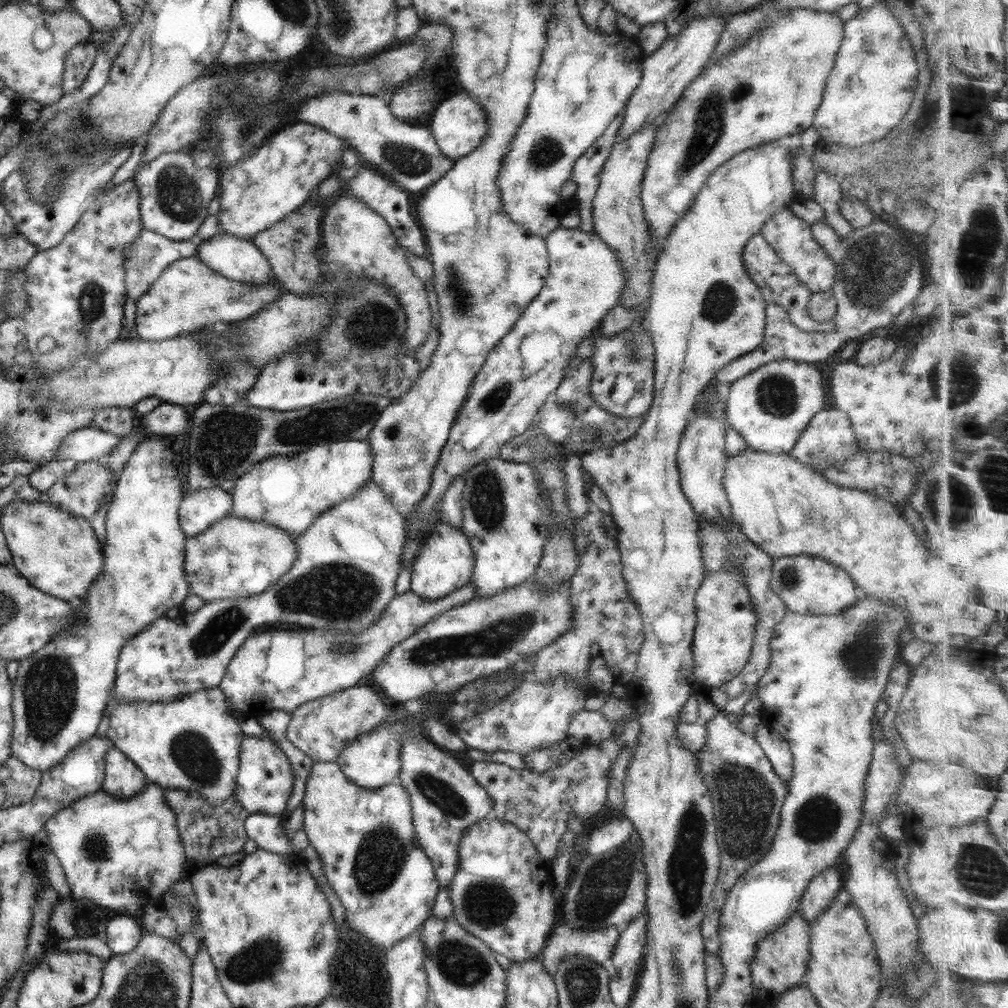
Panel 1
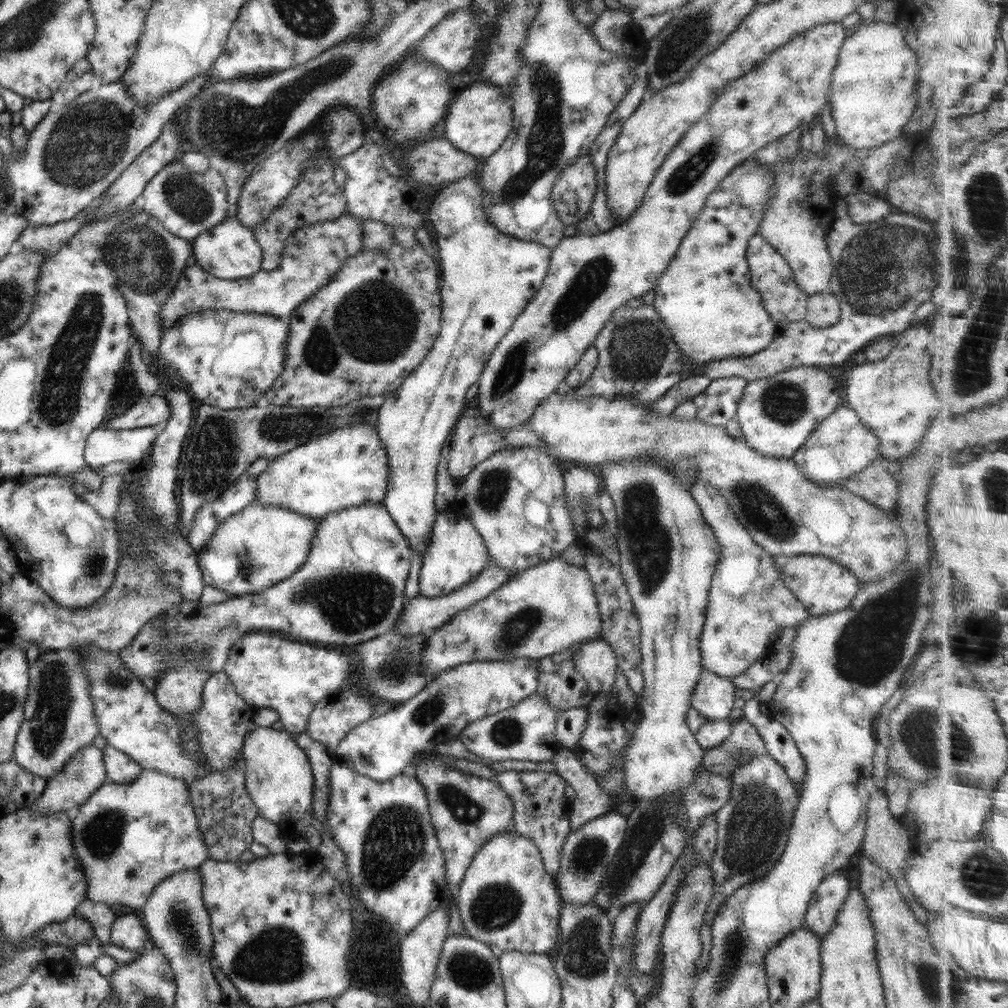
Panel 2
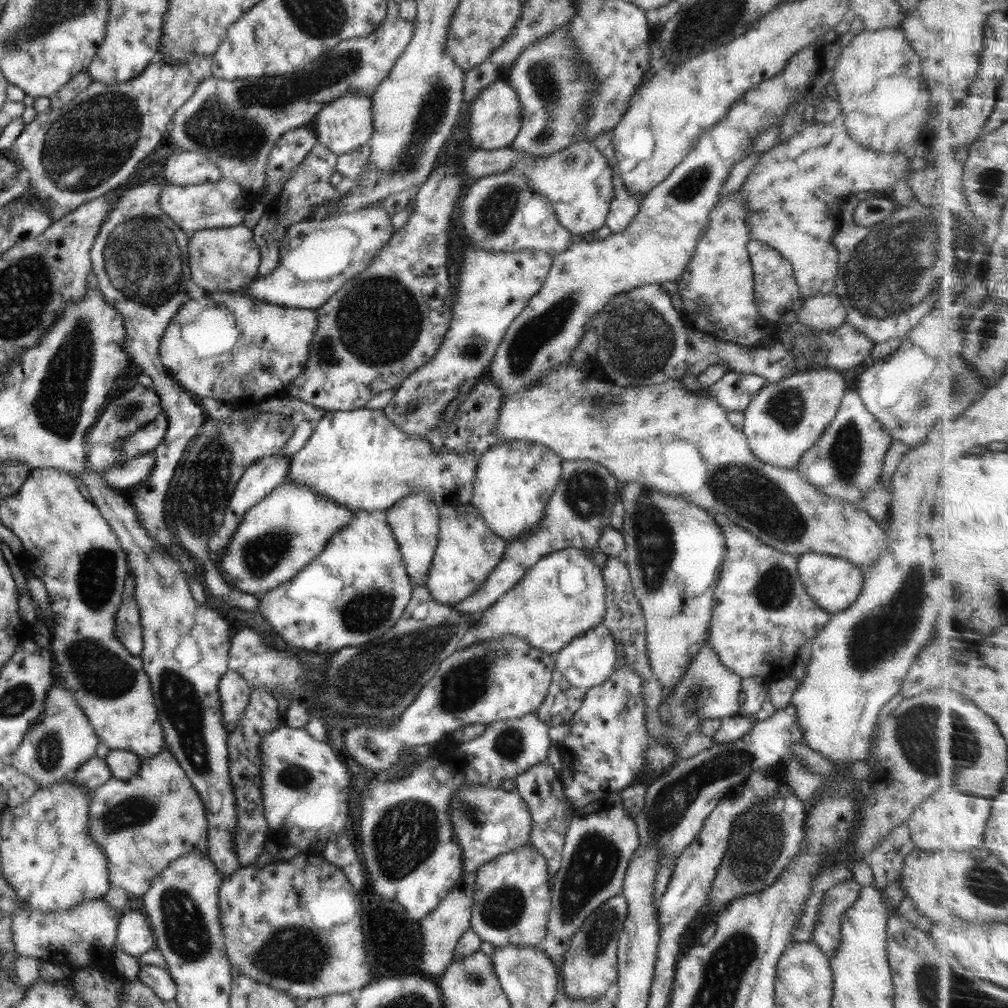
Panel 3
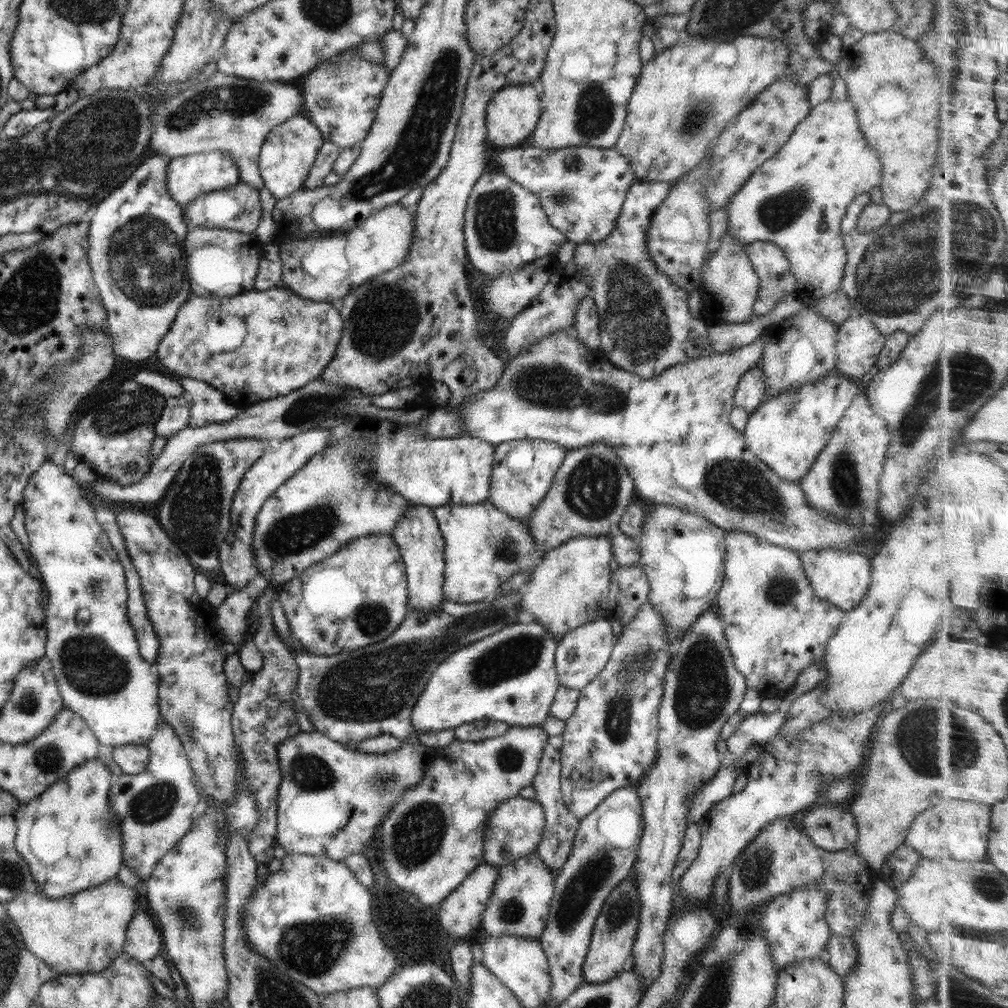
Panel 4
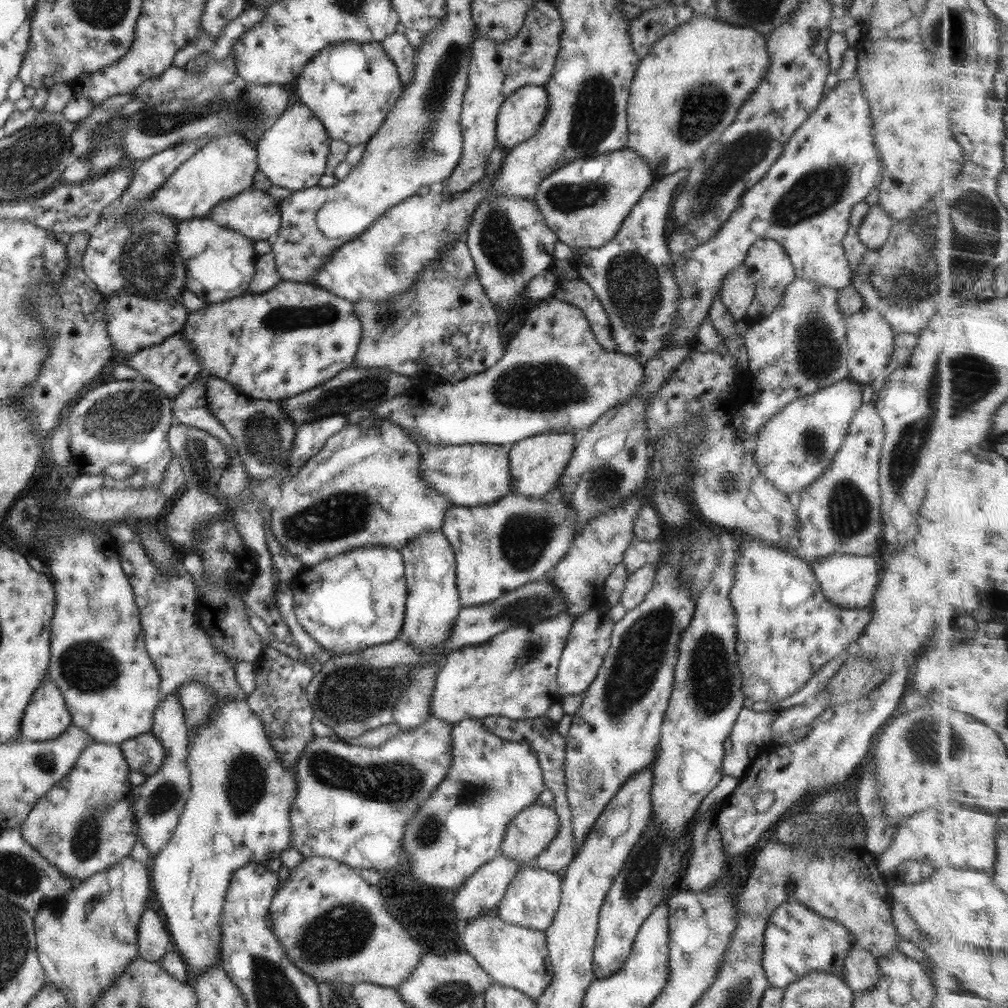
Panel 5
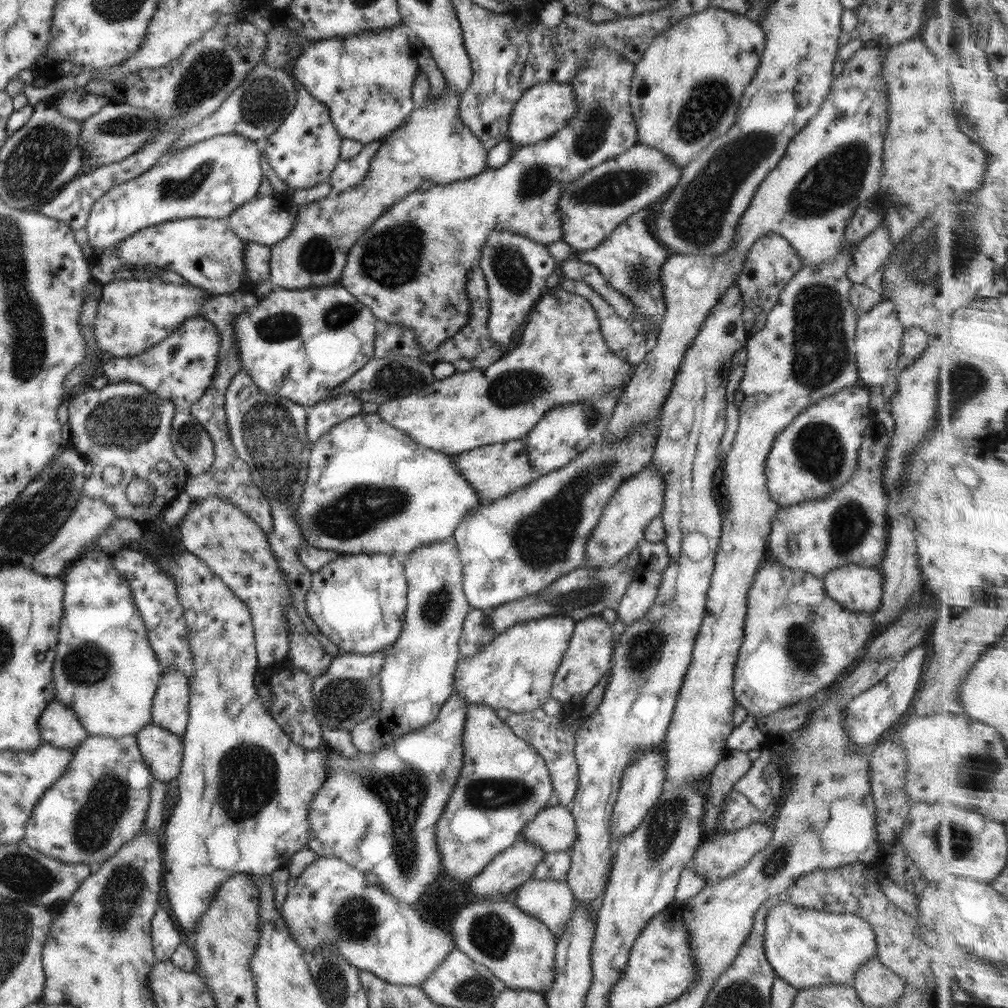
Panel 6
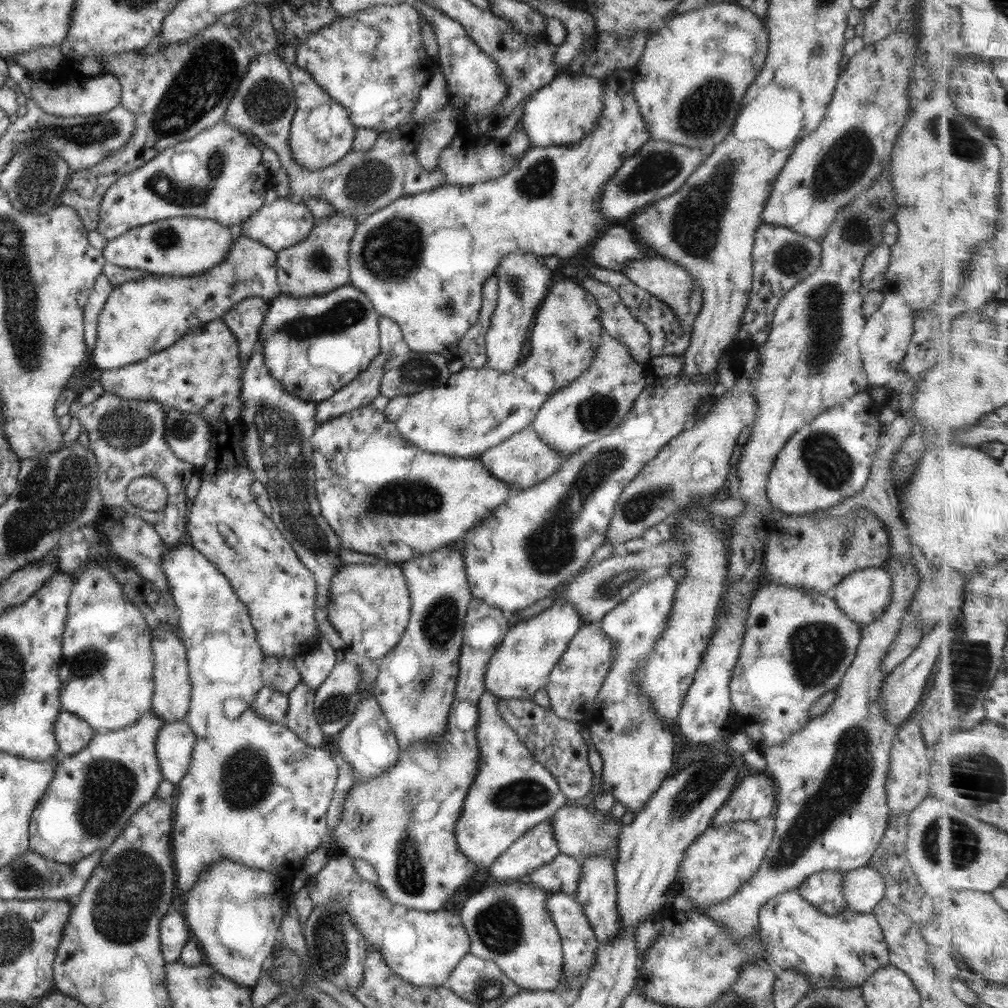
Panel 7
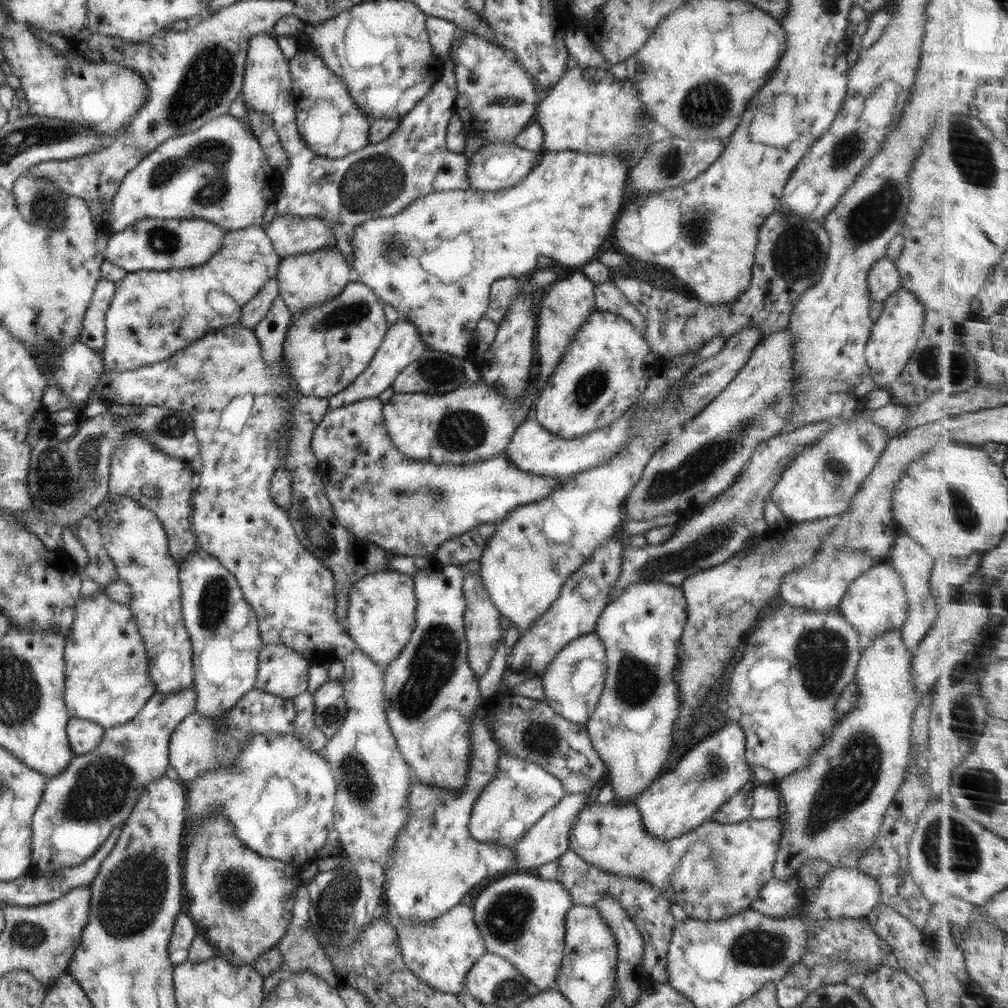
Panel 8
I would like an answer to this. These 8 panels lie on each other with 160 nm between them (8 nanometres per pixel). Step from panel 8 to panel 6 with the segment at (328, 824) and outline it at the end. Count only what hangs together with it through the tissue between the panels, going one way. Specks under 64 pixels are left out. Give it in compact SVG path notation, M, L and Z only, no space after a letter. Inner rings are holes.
M182 552L176 556L164 556L158 560L160 562L160 572L164 572L166 576L172 577L176 590L178 590L178 600L180 606L184 610L184 619L188 629L188 644L190 644L190 652L193 654L193 678L189 684L189 716L187 729L183 736L183 759L180 767L180 774L177 776L177 799L173 803L170 812L166 816L166 830L164 834L164 846L162 846L163 855L163 887L170 902L170 910L172 910L173 920L182 930L182 934L186 940L190 940L193 936L192 932L197 929L197 922L201 920L202 915L208 910L209 904L215 897L216 891L236 873L251 873L255 875L269 876L278 870L278 868L287 867L290 864L292 855L296 852L306 849L309 839L309 804L314 798L315 792L322 788L327 775L327 756L330 748L325 744L314 750L306 750L298 746L286 731L276 722L269 714L268 710L262 706L259 698L258 688L254 686L254 675L259 673L257 651L255 648L255 634L253 629L253 620L250 616L250 610L242 600L239 600L227 587L220 577L214 575L208 568L208 565L200 560L195 554L190 552ZM231 698L237 698L242 705L242 712L238 714L238 718L228 718L226 716L226 705Z

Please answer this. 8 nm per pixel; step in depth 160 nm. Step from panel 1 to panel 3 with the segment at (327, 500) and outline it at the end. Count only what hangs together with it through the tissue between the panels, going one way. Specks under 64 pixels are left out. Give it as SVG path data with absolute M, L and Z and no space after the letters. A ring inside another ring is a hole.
M352 409L349 411L326 411L318 420L306 444L291 456L287 480L307 484L311 490L322 498L333 500L336 504L347 506L352 510L369 511L381 514L403 496L410 493L425 492L437 504L438 508L456 503L468 503L471 499L475 466L479 455L456 454L442 448L438 453L432 451L426 436L410 436L399 430L384 414L383 409Z

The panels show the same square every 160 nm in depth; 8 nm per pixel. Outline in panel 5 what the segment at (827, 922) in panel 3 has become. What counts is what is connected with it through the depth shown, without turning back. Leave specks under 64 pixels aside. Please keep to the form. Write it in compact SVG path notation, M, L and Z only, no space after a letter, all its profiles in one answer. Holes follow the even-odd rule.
M854 946L850 948L843 966L843 981L855 993L871 991L879 981L877 959L871 952Z

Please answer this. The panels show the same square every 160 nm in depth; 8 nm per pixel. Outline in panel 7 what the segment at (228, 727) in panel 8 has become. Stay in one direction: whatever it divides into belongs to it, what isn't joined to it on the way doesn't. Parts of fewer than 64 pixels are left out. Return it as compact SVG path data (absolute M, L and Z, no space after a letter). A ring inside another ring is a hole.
M266 685L257 692L252 705L252 711L256 712L260 718L281 724L284 724L288 708L287 695ZM185 720L166 723L155 738L155 751L163 778L178 784L186 774L195 745L195 734Z

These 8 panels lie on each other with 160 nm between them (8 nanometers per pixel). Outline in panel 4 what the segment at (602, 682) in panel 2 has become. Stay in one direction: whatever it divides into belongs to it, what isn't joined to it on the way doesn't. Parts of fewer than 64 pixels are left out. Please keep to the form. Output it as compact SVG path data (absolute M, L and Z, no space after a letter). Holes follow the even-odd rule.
M609 617L596 619L566 633L558 641L555 651L555 669L559 684L576 691L590 684L602 672L611 657L614 638Z

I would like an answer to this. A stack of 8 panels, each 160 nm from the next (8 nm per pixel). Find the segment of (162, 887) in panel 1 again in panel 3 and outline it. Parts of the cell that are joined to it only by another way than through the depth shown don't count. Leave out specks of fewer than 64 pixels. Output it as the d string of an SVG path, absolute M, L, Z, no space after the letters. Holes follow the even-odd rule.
M166 746L163 747L162 752L150 758L141 759L138 774L126 780L111 778L90 793L87 834L106 853L110 886L123 888L129 897L142 898L154 878L177 858L196 853L196 851L208 852L208 823L202 799L193 787L191 780L188 780L180 763ZM136 836L150 840L152 846L146 848L144 842L140 844L136 840Z

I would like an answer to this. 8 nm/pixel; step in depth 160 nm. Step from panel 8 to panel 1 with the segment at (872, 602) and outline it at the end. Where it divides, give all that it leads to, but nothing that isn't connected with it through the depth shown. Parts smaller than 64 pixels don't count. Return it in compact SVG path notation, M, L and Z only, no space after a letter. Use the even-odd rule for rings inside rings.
M792 555L775 557L771 564L770 589L786 605L787 611L808 615L838 615L860 598L852 578L835 563L820 557Z

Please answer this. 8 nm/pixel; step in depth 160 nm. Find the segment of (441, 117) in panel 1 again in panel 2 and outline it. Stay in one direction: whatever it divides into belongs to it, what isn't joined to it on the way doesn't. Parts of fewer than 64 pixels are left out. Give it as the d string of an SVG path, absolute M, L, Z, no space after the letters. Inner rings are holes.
M482 81L471 84L454 96L448 114L442 122L440 133L458 150L484 164L500 148L506 136L509 136L510 130L514 128L512 120L514 116L511 100L504 97L497 86Z

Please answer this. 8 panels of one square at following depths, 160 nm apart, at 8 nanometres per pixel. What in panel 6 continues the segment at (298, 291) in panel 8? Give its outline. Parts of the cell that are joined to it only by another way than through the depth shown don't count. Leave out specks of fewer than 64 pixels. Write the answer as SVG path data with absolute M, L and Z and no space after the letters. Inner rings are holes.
M446 82L444 96L438 100L434 100L434 97L430 96L424 106L412 110L412 114L408 115L408 120L404 124L400 124L396 130L392 130L392 134L381 139L374 158L370 160L370 170L360 184L344 192L339 192L339 194L338 192L328 193L328 196L322 200L314 200L310 204L299 206L294 228L290 230L289 236L271 246L269 281L272 286L285 289L310 289L338 285L350 247L387 208L419 190L424 180L441 185L482 174L488 168L486 165L488 150L462 124L462 120L458 116L459 105L460 95L448 87L448 82Z

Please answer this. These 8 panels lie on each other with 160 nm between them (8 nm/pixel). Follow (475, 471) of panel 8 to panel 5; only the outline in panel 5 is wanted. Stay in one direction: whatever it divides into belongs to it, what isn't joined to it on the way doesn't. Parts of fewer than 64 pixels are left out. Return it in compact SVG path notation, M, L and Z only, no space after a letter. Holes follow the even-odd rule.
M371 416L356 424L346 424L342 430L338 431L326 441L326 444L324 444L316 455L312 455L293 476L281 484L280 500L271 508L271 515L269 516L271 520L271 534L273 534L274 538L280 543L280 546L283 546L291 556L297 558L297 560L308 569L335 555L341 555L350 549L366 545L387 546L400 551L401 548L405 547L405 544L409 543L415 536L423 532L440 531L446 511L450 507L453 507L454 504L447 500L445 496L442 496L439 490L435 490L435 488L423 478L423 474L421 474L421 452L422 446L416 444L402 427L394 425L390 421ZM310 480L326 480L326 482L318 482L318 486L312 486L312 490L310 490L310 486L308 486ZM383 497L392 497L394 499L392 506L390 506L388 510L382 510L382 508L376 504L376 499Z

